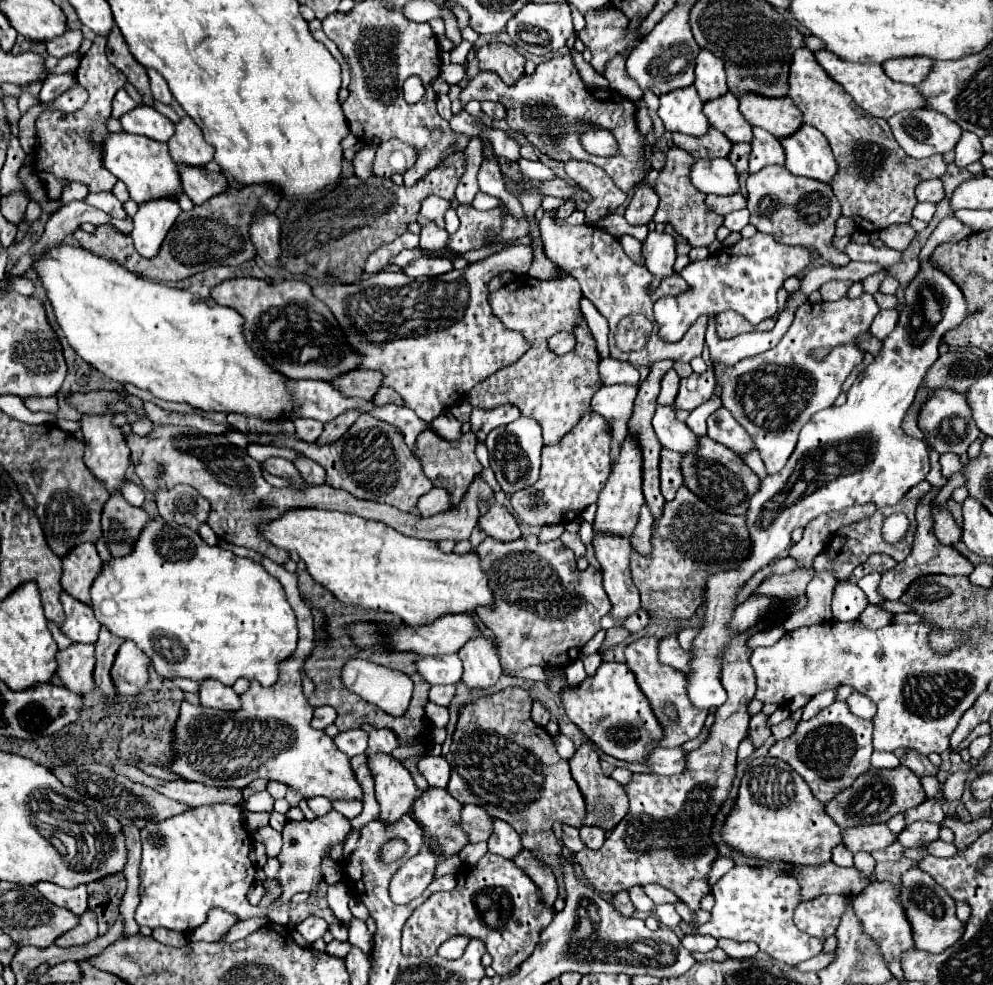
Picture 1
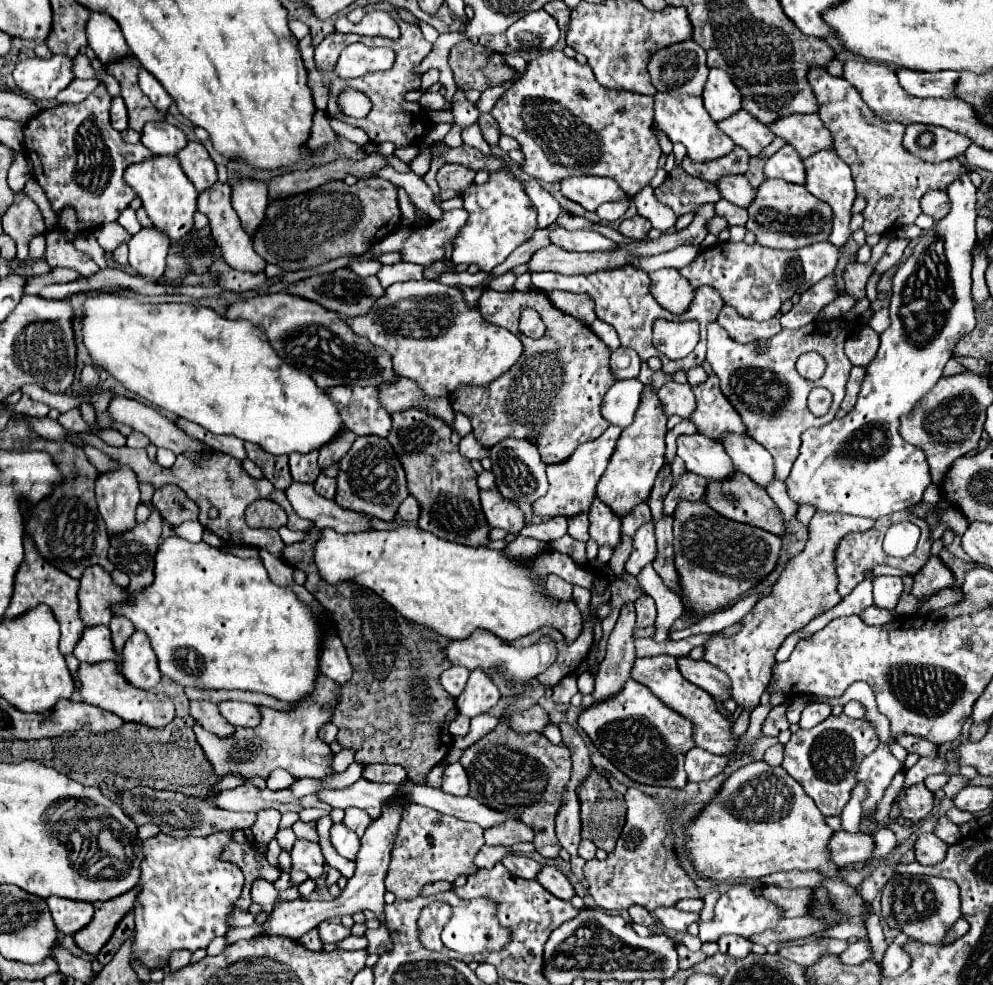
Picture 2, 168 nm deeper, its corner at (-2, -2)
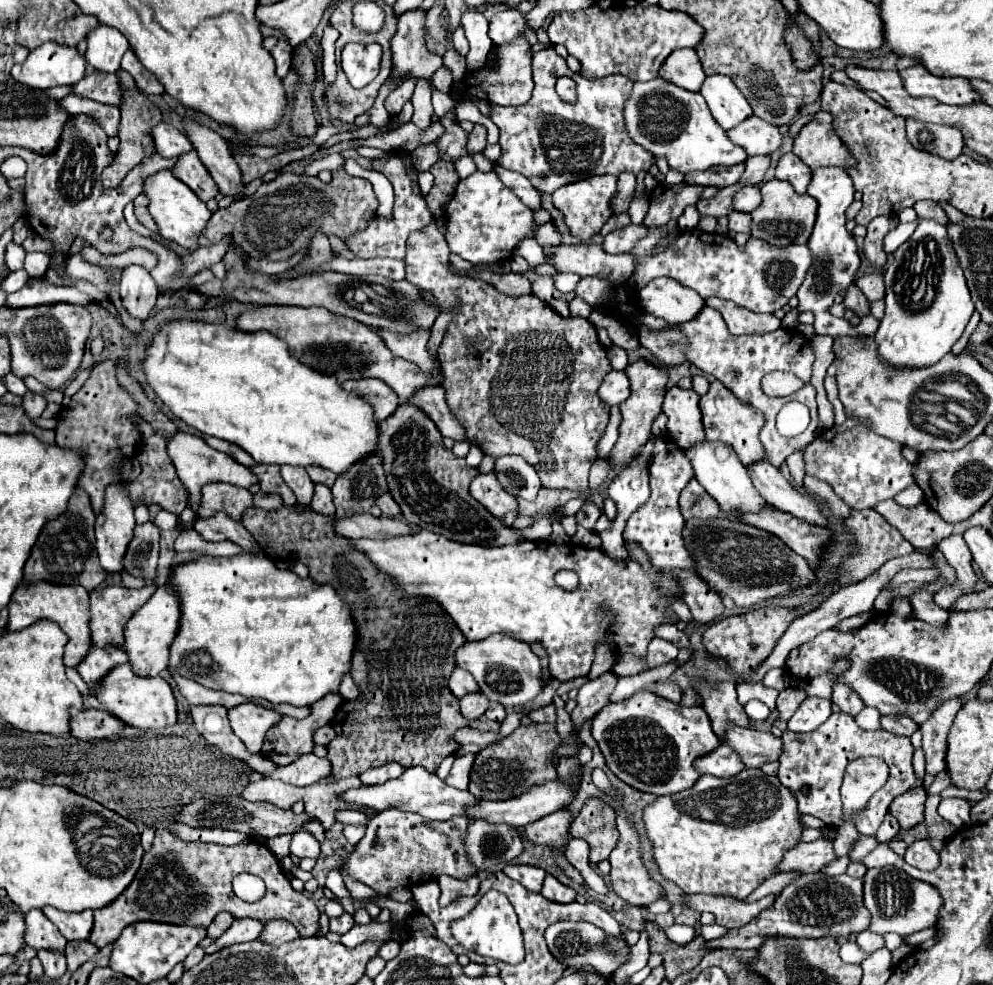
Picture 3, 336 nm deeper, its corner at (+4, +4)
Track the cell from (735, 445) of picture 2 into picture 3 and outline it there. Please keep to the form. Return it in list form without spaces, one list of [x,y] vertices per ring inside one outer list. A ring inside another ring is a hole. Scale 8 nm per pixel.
[[[762,461],[762,465],[748,465],[746,469],[758,493],[776,509],[792,513],[794,517],[800,517],[812,525],[826,525],[826,517],[820,513],[818,503],[810,495],[804,495],[790,485],[788,479],[784,479],[782,473],[768,461]]]

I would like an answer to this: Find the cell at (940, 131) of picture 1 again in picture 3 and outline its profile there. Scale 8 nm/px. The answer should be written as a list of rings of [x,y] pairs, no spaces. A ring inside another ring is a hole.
[[[906,119],[906,137],[916,149],[922,149],[944,159],[956,159],[964,147],[962,133],[958,129],[922,123],[916,119]]]

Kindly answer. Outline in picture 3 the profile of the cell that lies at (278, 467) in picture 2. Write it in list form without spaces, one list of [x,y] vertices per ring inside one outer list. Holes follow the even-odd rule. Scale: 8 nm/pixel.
[[[256,463],[254,467],[250,467],[250,471],[258,477],[260,489],[264,493],[278,493],[278,495],[282,495],[284,505],[294,505],[296,503],[294,493],[290,493],[290,489],[282,481],[280,465],[262,465],[262,463]]]

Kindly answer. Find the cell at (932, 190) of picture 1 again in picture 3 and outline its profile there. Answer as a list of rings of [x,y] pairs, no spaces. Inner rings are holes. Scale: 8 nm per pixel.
[[[916,201],[914,209],[916,209],[918,217],[930,217],[930,219],[936,219],[938,223],[946,223],[948,221],[946,211],[936,201]]]

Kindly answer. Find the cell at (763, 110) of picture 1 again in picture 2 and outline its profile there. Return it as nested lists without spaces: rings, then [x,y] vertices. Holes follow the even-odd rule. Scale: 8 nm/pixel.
[[[816,113],[788,115],[770,125],[770,129],[786,139],[802,159],[824,149],[834,149],[834,137]]]

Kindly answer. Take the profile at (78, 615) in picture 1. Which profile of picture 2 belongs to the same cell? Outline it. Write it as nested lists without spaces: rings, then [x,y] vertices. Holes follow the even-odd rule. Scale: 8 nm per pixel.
[[[86,627],[80,643],[74,651],[80,663],[102,663],[102,661],[116,661],[118,655],[112,645],[112,635],[108,627]]]

